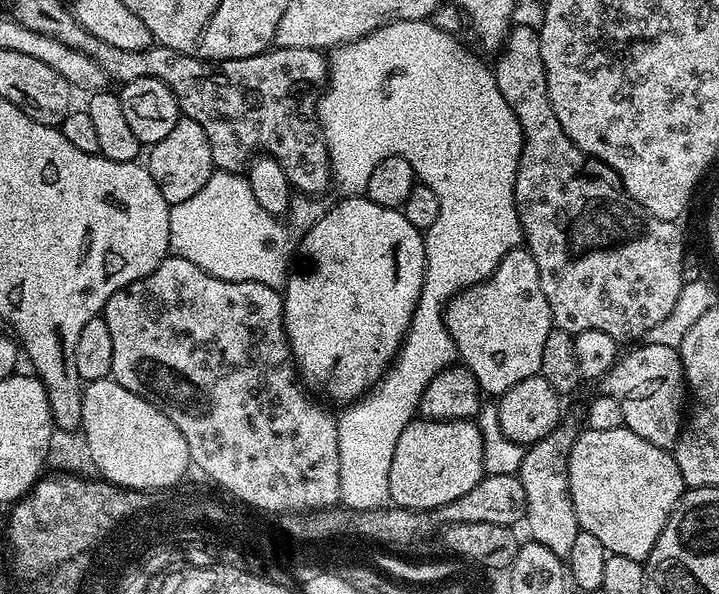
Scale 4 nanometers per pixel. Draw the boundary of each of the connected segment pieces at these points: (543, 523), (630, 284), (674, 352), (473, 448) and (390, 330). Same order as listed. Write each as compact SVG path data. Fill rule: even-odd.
M568 420L561 421L546 438L527 447L522 466L517 472L524 490L524 522L528 524L529 537L563 560L568 558L579 532L577 515L574 514L573 500L570 498L568 470L568 450L572 448L577 435L578 428Z
M518 24L509 27L508 34L504 37L504 43L498 49L500 57L497 58L496 64L494 63L494 71L498 90L502 90L502 98L506 98L506 106L510 106L510 110L514 110L514 118L518 118L518 126L524 135L524 145L514 182L514 198L520 219L520 229L524 232L523 243L538 266L538 278L542 282L542 294L546 294L546 302L550 302L552 323L555 327L573 334L582 330L602 330L602 334L610 334L610 338L614 338L618 342L625 342L624 340L639 341L641 338L647 337L648 332L654 330L654 326L658 326L658 322L665 320L670 314L670 310L674 310L674 302L678 302L682 298L685 285L682 266L686 248L684 248L684 236L680 233L679 227L681 225L677 221L663 220L650 214L635 198L629 196L621 188L612 169L607 168L600 160L593 160L591 156L585 154L566 134L566 130L562 130L562 122L558 122L558 114L554 114L554 106L550 104L550 94L546 86L546 70L542 66L542 50L540 49L540 37L537 29Z
M647 342L636 347L617 359L600 382L601 391L619 402L625 427L651 445L673 449L680 436L686 408L686 381L679 349Z
M414 418L398 434L398 446L394 446L388 499L398 508L437 508L474 490L485 475L484 439L475 419Z
M345 195L332 209L321 211L316 219L307 225L308 233L298 240L298 255L294 260L294 267L288 273L288 283L282 289L284 298L284 329L288 335L288 345L292 351L292 359L296 365L299 379L305 389L313 393L325 392L332 400L337 400L340 406L347 406L360 399L364 393L375 388L384 377L385 372L392 367L392 361L400 352L404 338L408 334L408 327L412 321L414 310L418 306L418 298L422 294L424 285L424 238L422 233L410 222L406 222L403 211L399 208L378 206L378 202L368 199L367 195Z

